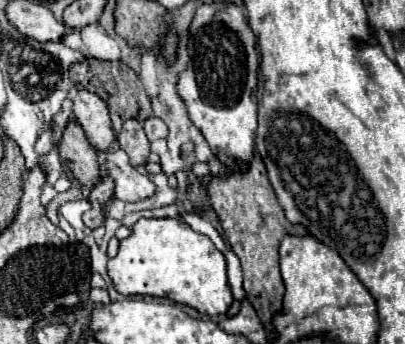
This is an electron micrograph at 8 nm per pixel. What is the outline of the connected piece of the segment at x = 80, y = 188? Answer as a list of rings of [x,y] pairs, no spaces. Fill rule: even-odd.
[[[72,122],[68,124],[68,128],[62,134],[58,150],[60,150],[62,164],[64,164],[64,168],[68,170],[68,174],[72,178],[70,180],[72,188],[58,194],[46,206],[46,214],[54,224],[58,224],[56,216],[58,216],[60,204],[70,202],[70,200],[86,200],[90,196],[92,188],[102,180],[98,154],[92,148],[92,144],[88,142],[88,138],[86,138],[80,124],[72,124]]]

